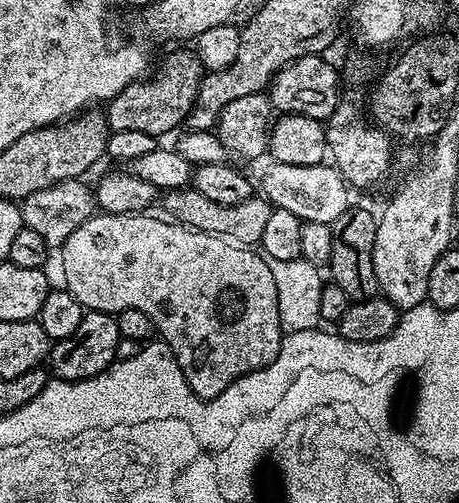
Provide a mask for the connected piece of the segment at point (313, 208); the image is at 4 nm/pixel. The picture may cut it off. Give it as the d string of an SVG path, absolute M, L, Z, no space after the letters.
M271 160L268 165L262 175L260 191L273 208L285 209L288 213L295 214L303 222L330 225L350 206L349 186L337 168L331 164L302 166L287 165L284 162Z

